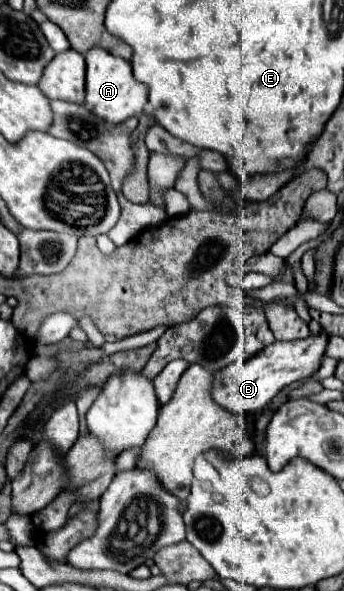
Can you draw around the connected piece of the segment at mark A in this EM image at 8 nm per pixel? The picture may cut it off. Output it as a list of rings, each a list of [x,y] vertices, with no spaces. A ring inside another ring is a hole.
[[[104,48],[88,50],[86,54],[86,96],[82,106],[86,106],[94,116],[102,118],[104,122],[118,124],[130,116],[140,116],[146,108],[148,92],[146,86],[134,80],[130,62],[112,56]]]

